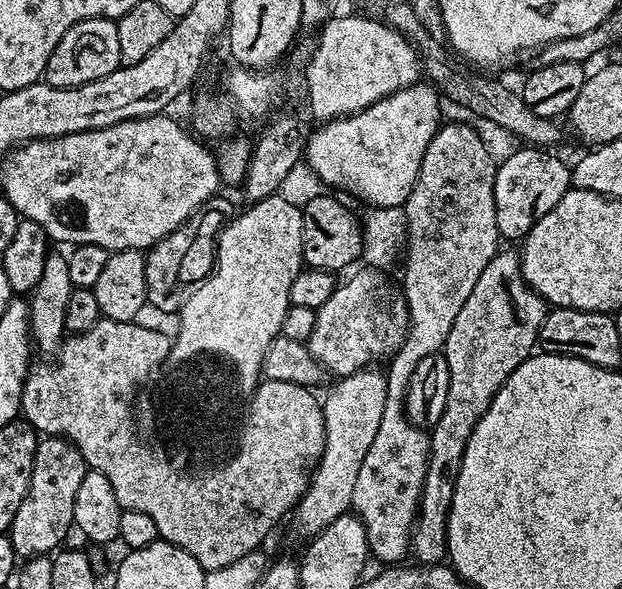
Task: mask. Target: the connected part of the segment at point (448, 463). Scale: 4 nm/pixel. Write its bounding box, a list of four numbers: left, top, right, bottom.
[410,251,546,565]

